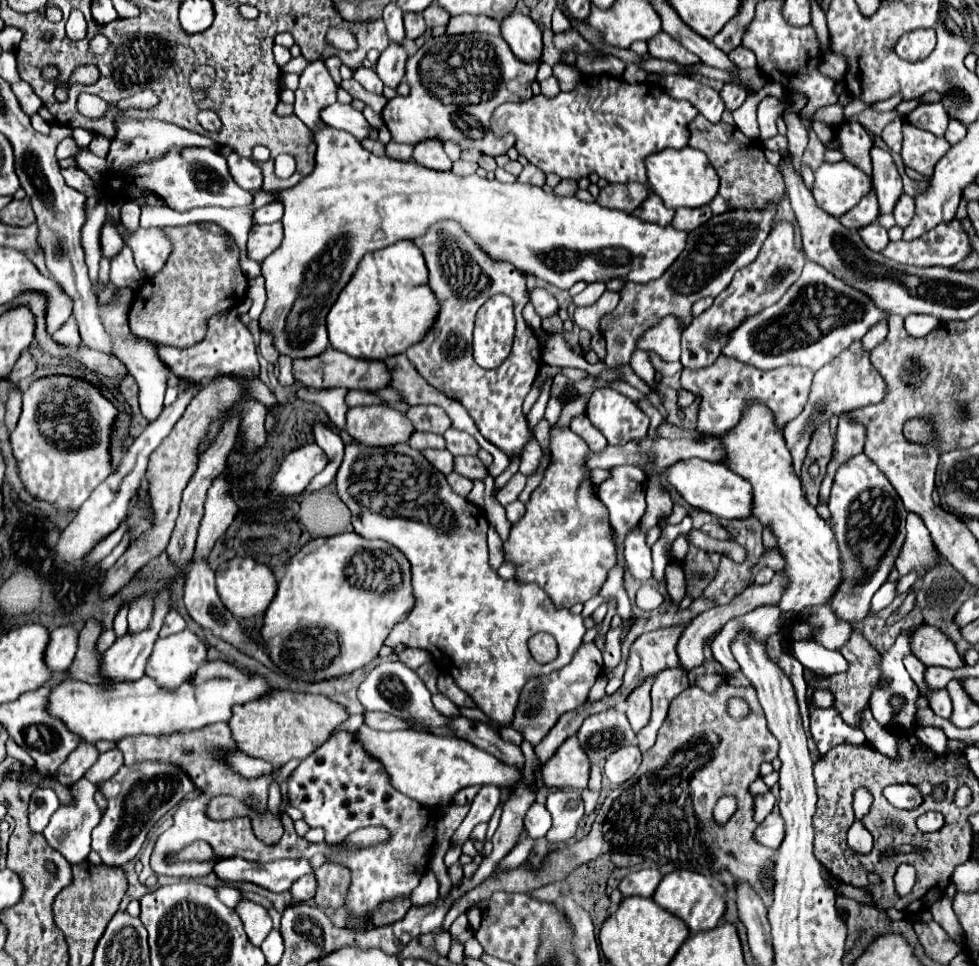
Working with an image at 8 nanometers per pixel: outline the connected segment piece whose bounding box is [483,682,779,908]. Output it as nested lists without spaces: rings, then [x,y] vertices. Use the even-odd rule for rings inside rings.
[[[725,682],[719,686],[719,692],[711,696],[701,688],[687,688],[671,702],[657,742],[643,754],[635,776],[605,798],[591,832],[581,840],[545,854],[543,866],[537,872],[529,864],[523,864],[507,872],[491,874],[483,880],[483,894],[487,892],[485,898],[489,898],[497,890],[531,892],[545,884],[565,880],[575,868],[601,854],[623,852],[705,876],[717,876],[727,868],[735,878],[749,882],[769,908],[773,894],[761,886],[757,876],[771,866],[773,850],[753,838],[757,822],[753,820],[749,784],[759,778],[759,766],[777,758],[777,752],[779,742],[767,728],[753,688],[733,688]],[[731,698],[743,698],[747,702],[749,714],[745,718],[735,720],[729,716],[727,702]],[[707,712],[713,712],[715,720],[707,722]],[[721,796],[737,796],[737,810],[727,824],[717,824],[713,818],[713,808]]]

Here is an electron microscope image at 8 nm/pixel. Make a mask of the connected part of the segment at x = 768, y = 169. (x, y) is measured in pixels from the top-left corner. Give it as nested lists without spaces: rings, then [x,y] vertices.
[[[703,118],[697,120],[695,132],[697,134],[691,134],[689,144],[707,154],[709,162],[713,164],[713,168],[717,170],[717,174],[721,178],[719,194],[723,198],[731,200],[731,210],[735,210],[735,208],[765,210],[767,206],[779,204],[783,200],[783,192],[785,192],[783,178],[781,178],[777,166],[767,162],[767,158],[757,142],[753,144],[747,136],[733,134],[733,128],[723,122],[709,124]]]

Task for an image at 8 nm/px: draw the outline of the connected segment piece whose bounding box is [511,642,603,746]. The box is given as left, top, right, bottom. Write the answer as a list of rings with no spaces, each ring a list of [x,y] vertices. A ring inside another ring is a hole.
[[[595,642],[581,644],[581,648],[575,652],[575,658],[571,660],[571,664],[567,664],[561,670],[551,672],[549,676],[531,678],[525,684],[511,726],[515,730],[519,730],[527,742],[537,746],[547,736],[547,732],[557,724],[561,714],[565,714],[569,710],[575,710],[581,704],[585,704],[587,692],[595,684],[601,670],[603,670],[603,656],[601,656],[599,648],[595,646]]]

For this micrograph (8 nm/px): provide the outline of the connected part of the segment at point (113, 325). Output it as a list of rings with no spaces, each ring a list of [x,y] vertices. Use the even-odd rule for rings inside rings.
[[[119,290],[121,292],[121,298],[117,298],[111,306],[107,308],[99,308],[99,314],[101,314],[101,320],[109,332],[109,336],[113,338],[113,346],[115,346],[115,354],[119,356],[119,360],[127,366],[127,372],[129,376],[133,376],[137,380],[137,386],[139,386],[139,406],[141,406],[141,414],[145,416],[147,422],[153,422],[161,410],[163,410],[163,396],[165,396],[165,388],[167,388],[167,376],[171,374],[167,370],[167,366],[157,358],[157,350],[153,344],[147,344],[149,340],[145,338],[139,338],[139,336],[133,336],[129,326],[127,326],[127,308],[129,302],[133,300],[133,294],[131,290]]]

